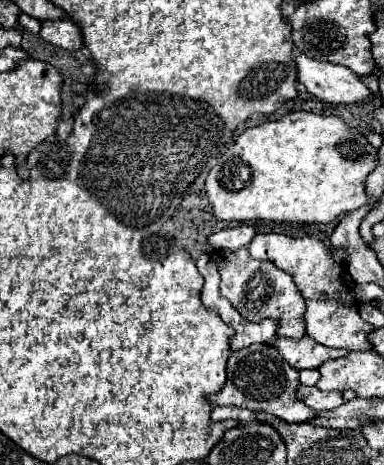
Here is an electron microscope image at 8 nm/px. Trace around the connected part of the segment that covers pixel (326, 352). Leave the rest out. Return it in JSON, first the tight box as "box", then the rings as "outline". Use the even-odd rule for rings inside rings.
{"box":[274,335,349,369],"outline":[[[304,335],[300,341],[276,337],[274,345],[282,353],[282,357],[296,369],[316,369],[326,361],[344,357],[349,353],[346,349],[324,347],[308,335]]]}

